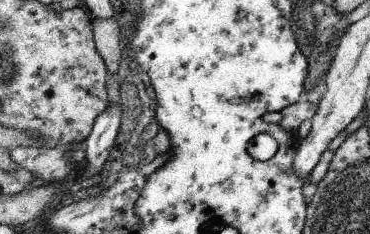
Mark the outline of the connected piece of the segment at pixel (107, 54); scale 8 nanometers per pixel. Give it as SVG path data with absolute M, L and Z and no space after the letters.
M116 16L107 19L91 18L91 30L96 52L102 57L106 78L116 74L120 58L120 32Z

